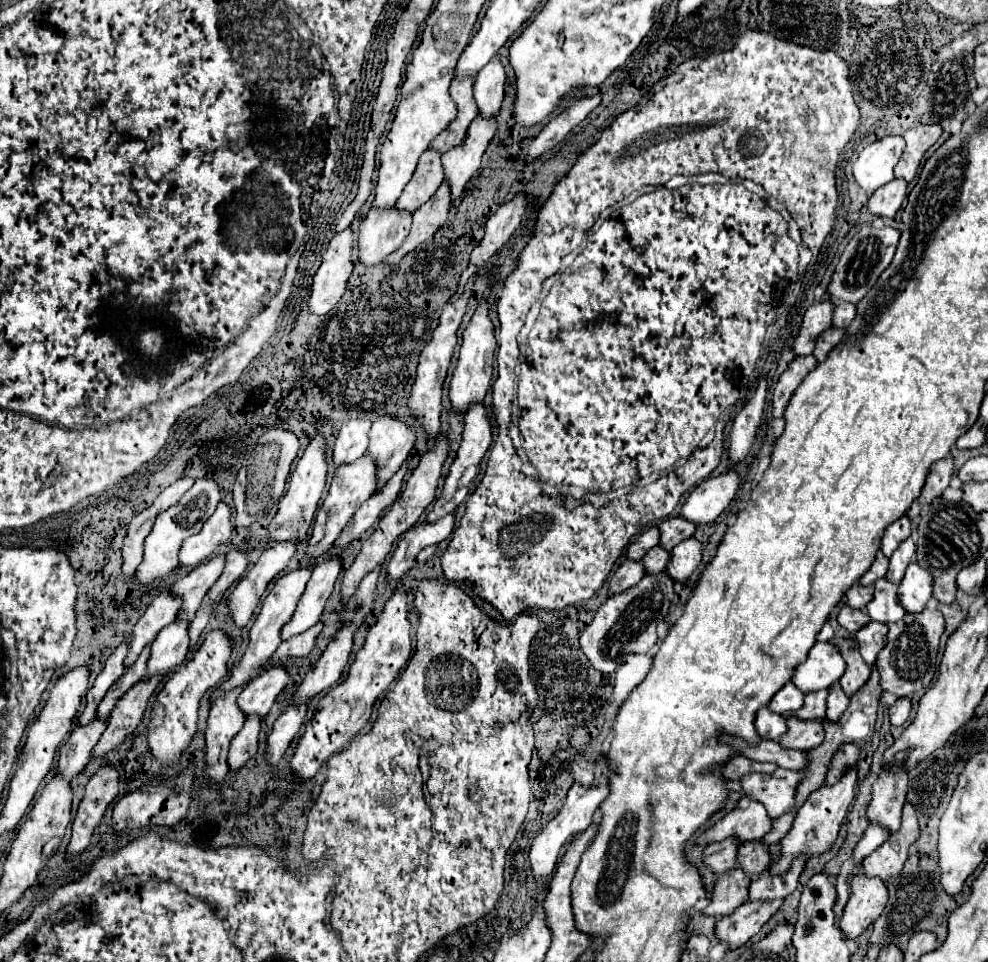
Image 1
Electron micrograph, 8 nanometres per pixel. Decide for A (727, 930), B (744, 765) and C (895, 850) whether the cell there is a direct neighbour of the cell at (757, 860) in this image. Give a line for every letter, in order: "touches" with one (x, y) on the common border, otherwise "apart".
A: apart
B: apart
C: apart

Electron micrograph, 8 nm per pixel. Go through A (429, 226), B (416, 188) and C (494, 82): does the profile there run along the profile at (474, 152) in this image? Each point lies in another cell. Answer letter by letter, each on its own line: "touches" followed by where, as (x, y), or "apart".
A: touches (448, 191)
B: touches (442, 168)
C: touches (485, 119)

